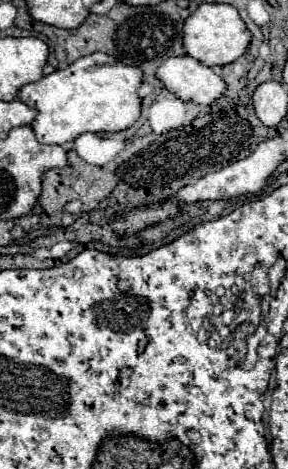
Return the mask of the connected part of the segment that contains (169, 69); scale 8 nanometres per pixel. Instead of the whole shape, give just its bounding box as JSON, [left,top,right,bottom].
[157,55,227,105]

